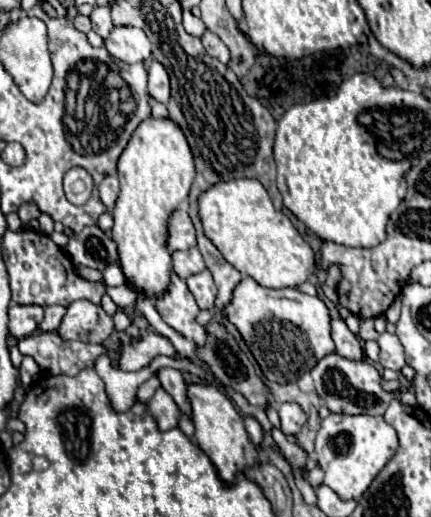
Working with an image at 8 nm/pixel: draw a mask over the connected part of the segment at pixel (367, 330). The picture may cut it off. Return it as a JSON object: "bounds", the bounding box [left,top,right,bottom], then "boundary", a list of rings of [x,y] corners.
{"bounds":[360,320,380,340],"boundary":[[[360,320],[360,338],[362,340],[376,340],[380,334],[374,330],[374,320]]]}

